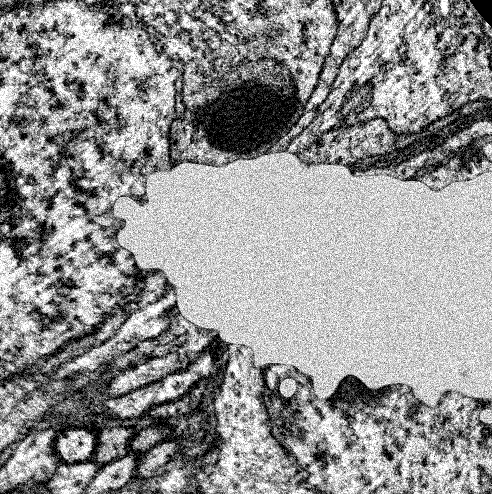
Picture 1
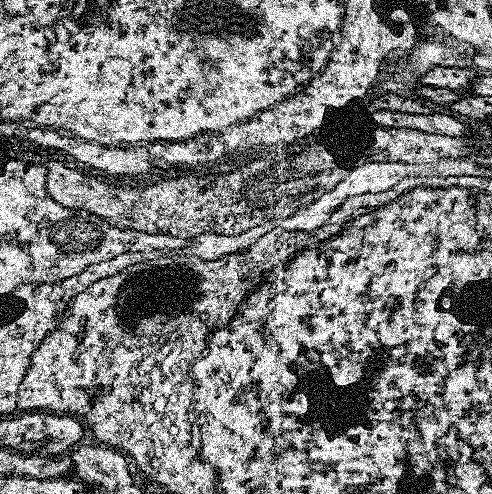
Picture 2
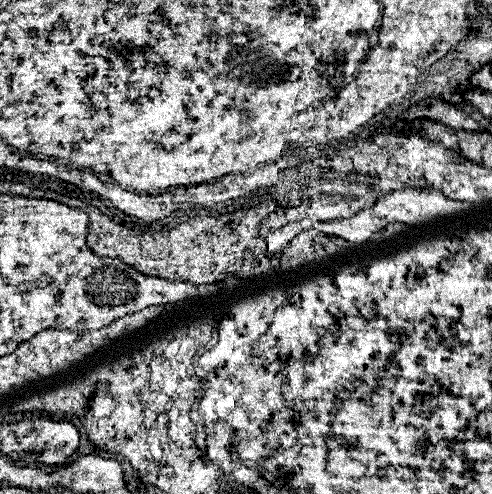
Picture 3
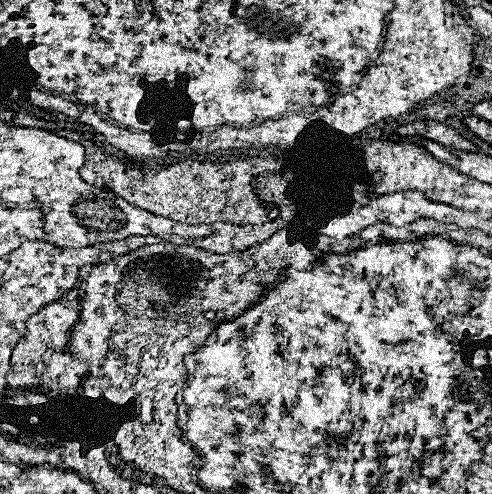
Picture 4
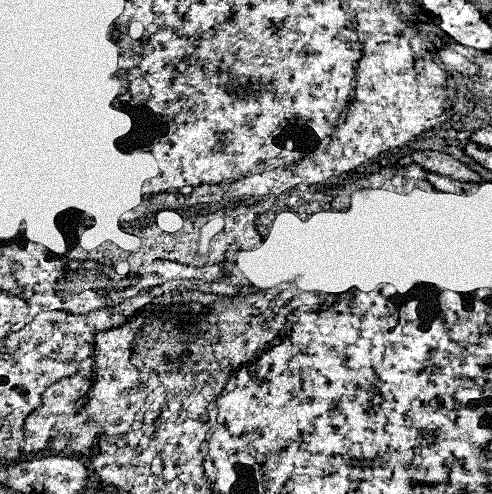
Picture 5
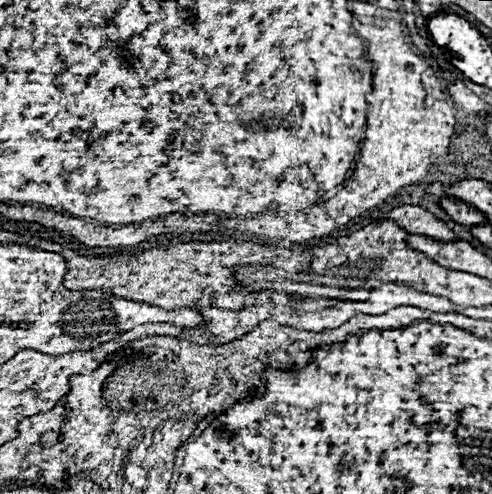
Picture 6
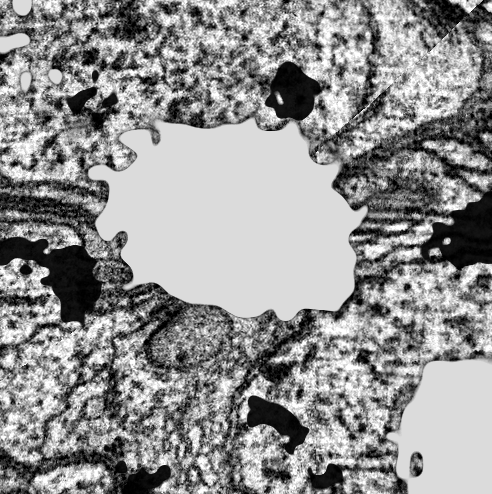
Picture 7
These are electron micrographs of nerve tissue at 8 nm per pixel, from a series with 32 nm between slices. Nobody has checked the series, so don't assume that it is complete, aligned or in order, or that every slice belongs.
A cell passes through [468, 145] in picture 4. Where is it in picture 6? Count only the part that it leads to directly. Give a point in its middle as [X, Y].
[416, 220]

